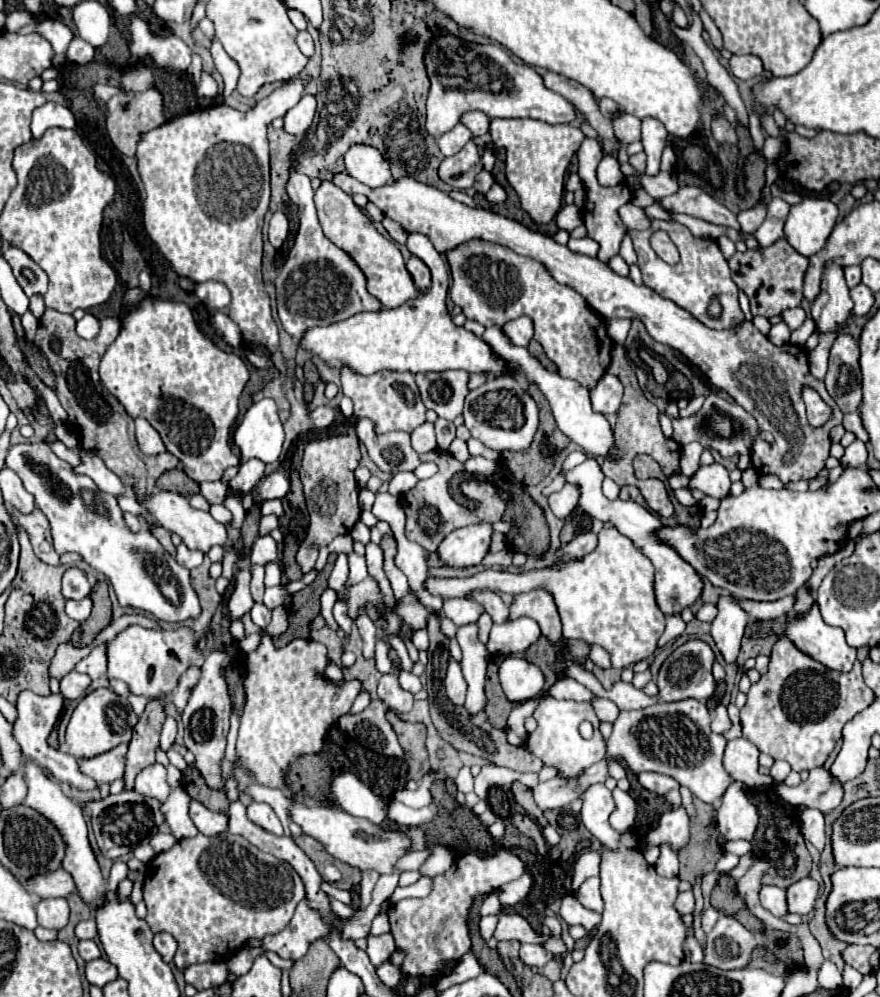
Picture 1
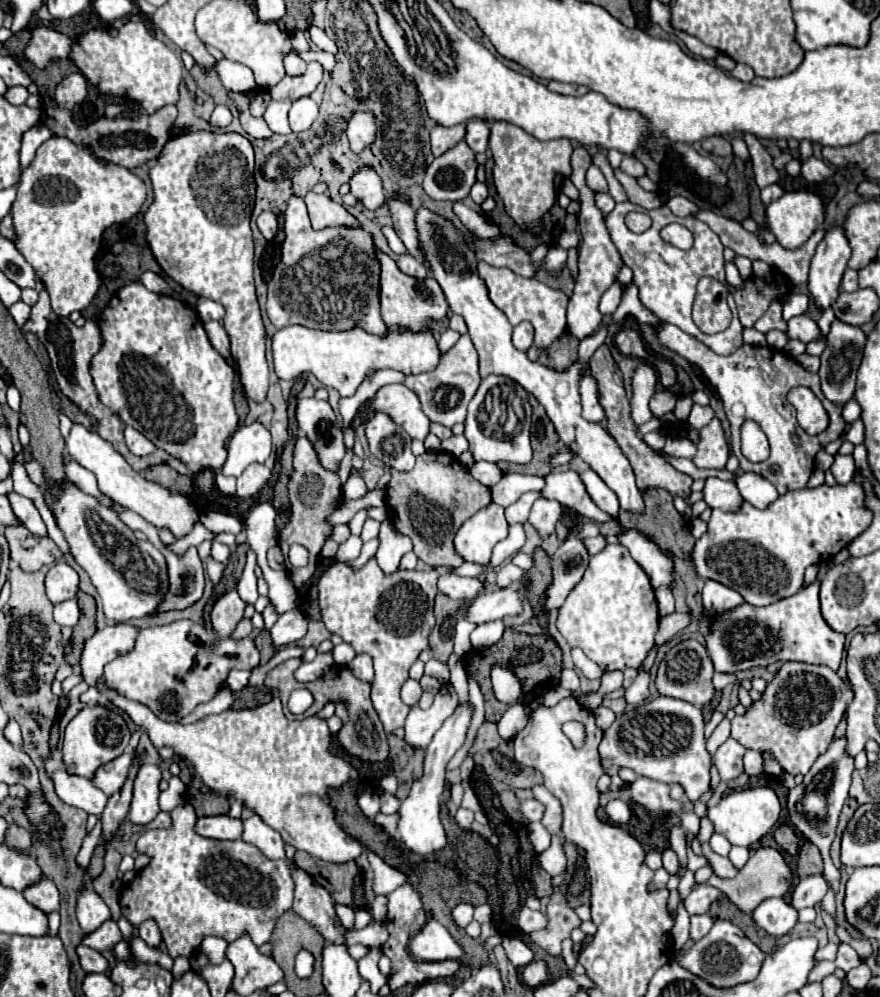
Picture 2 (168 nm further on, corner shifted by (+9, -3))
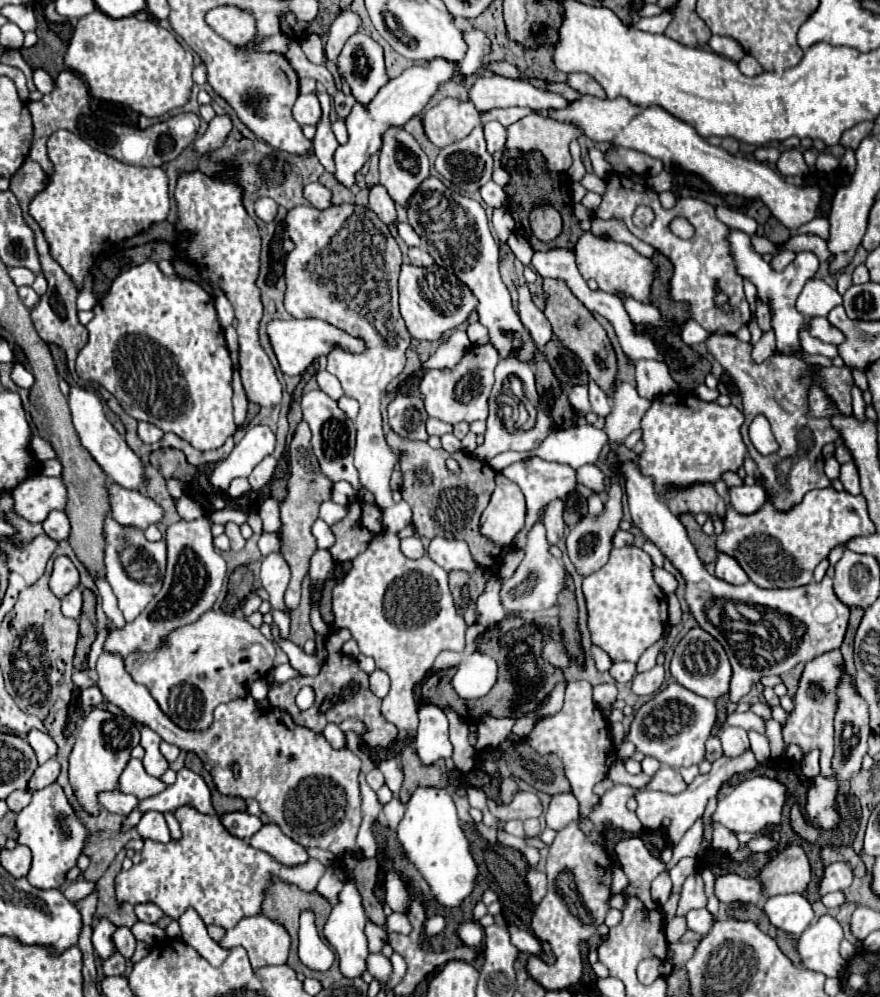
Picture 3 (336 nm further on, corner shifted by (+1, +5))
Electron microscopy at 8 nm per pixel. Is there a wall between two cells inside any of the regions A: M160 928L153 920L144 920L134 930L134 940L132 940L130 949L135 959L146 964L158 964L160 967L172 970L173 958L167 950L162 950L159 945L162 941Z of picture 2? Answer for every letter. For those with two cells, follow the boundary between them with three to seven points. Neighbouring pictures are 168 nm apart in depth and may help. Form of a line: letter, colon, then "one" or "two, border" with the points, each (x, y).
A: two, border (136, 929), (136, 933), (151, 947), (158, 948)

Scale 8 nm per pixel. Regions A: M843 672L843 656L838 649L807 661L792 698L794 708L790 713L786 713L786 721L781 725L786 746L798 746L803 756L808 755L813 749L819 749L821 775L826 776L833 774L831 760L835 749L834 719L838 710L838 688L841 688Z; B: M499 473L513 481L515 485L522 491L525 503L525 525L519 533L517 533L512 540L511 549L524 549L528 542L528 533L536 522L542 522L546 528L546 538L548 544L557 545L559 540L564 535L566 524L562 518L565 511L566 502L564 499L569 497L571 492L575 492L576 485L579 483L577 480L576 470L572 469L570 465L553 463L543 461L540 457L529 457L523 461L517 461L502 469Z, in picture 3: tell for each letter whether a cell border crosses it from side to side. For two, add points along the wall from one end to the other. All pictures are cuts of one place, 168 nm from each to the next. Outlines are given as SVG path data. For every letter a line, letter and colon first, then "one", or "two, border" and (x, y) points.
A: one
B: two, border (563, 499), (559, 497), (550, 500), (540, 512), (540, 520)

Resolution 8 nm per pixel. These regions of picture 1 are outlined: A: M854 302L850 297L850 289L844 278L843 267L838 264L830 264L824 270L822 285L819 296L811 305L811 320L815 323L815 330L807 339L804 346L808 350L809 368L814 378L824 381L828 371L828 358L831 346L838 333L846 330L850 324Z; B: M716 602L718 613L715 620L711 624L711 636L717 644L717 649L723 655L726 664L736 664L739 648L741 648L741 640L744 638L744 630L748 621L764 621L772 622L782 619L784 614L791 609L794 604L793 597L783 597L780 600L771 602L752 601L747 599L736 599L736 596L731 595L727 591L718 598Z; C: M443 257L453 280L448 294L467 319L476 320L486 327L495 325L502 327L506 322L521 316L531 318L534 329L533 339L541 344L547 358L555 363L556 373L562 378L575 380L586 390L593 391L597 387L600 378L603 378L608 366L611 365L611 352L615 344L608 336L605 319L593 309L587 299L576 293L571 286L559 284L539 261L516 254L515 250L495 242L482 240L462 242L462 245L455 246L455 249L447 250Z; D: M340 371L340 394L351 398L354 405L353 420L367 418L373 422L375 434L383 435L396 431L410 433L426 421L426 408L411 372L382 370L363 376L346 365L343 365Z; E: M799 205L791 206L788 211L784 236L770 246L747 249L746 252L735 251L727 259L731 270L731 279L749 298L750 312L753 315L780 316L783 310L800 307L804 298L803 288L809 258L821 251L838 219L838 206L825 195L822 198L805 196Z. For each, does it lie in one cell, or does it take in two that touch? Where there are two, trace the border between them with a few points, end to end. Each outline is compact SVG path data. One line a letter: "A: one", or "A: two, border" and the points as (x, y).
A: two, border (837, 333), (825, 333), (808, 353)
B: two, border (737, 600), (737, 603), (746, 612), (750, 620)
C: one
D: one
E: two, border (784, 235), (788, 243), (807, 259)

